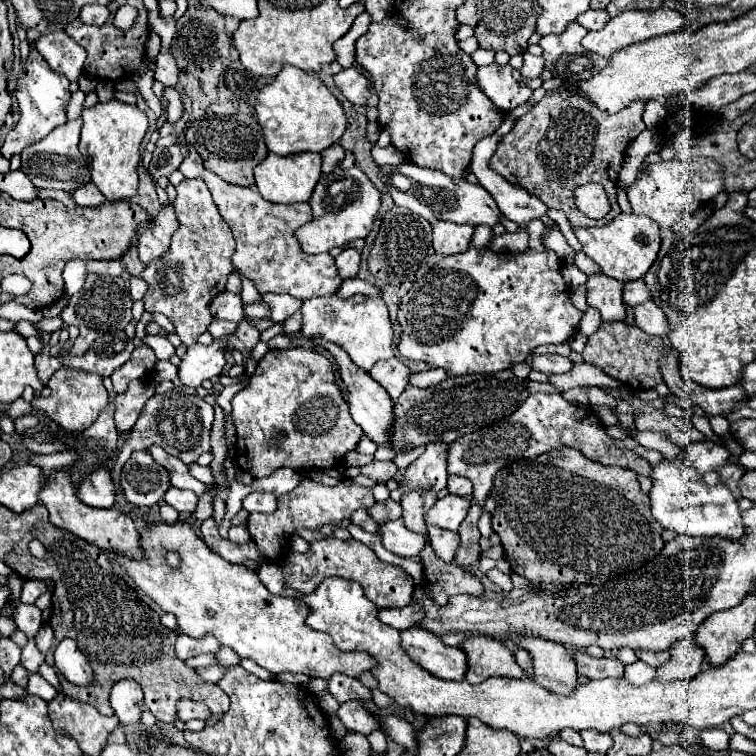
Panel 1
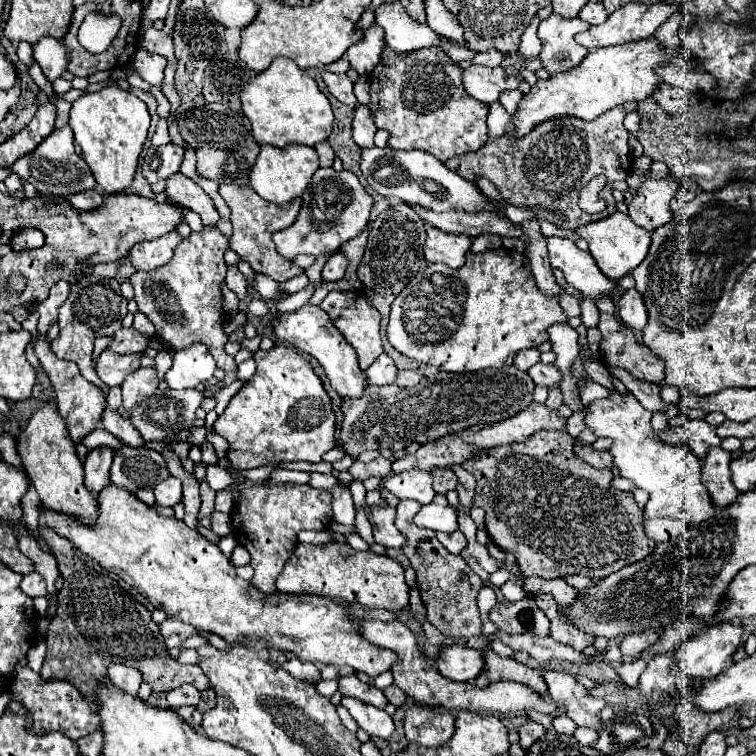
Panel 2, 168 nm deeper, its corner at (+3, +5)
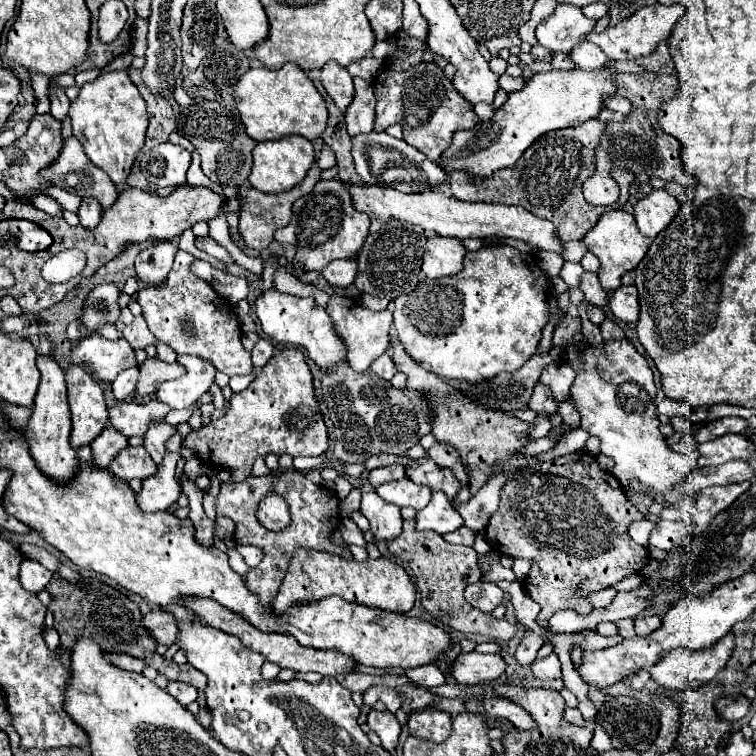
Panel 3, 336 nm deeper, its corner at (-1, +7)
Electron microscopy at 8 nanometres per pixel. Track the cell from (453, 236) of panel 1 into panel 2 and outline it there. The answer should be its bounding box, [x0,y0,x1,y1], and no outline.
[424,228,472,268]

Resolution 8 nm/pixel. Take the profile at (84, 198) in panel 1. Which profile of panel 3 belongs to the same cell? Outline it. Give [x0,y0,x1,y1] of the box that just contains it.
[78,198,102,228]

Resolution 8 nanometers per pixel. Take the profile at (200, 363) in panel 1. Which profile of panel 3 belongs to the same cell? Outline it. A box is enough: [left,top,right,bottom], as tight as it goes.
[156,354,216,408]

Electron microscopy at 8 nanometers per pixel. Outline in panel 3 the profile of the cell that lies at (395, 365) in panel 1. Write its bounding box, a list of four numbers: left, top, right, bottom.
[370,354,396,380]

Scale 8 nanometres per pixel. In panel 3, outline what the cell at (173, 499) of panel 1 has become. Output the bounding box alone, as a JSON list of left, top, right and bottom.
[136,452,182,512]

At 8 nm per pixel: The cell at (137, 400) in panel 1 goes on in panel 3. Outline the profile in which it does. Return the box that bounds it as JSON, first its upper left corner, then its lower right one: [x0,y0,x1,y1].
[136,358,184,398]

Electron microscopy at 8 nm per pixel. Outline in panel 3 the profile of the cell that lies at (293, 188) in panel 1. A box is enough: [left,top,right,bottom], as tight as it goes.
[248,136,314,194]

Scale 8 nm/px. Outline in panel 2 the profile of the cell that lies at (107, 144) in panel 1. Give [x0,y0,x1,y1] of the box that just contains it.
[68,84,150,194]

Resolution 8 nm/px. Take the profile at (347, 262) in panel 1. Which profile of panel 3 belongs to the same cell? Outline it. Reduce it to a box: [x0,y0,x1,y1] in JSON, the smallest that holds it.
[322,260,356,286]

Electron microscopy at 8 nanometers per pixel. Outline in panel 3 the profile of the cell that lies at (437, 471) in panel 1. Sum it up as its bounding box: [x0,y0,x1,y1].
[376,480,430,510]

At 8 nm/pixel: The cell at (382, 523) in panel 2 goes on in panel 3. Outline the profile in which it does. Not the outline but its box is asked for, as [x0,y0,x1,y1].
[362,492,402,540]

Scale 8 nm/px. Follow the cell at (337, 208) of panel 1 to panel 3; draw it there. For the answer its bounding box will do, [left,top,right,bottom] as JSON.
[274,178,370,272]

